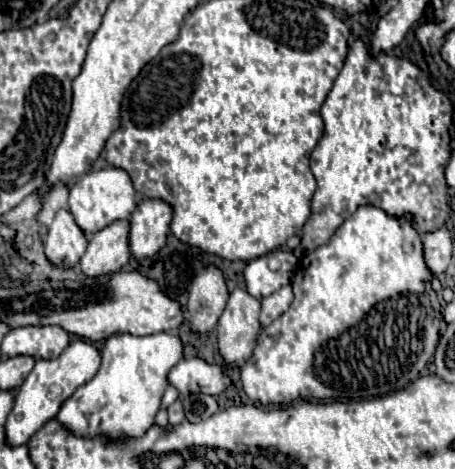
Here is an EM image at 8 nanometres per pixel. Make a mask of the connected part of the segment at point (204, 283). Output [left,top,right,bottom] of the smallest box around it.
[188,266,228,334]

